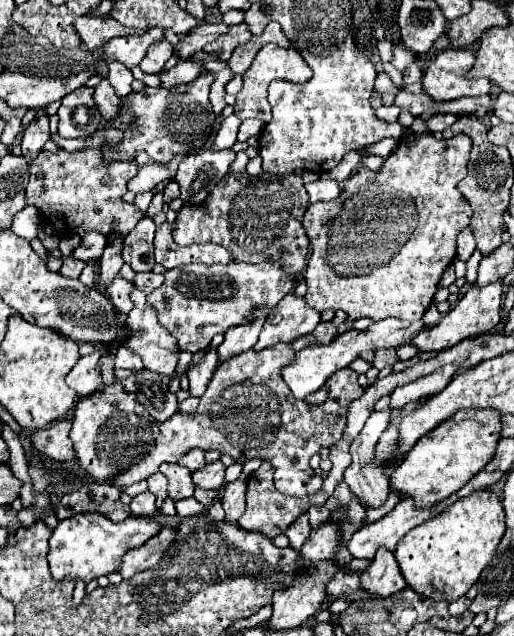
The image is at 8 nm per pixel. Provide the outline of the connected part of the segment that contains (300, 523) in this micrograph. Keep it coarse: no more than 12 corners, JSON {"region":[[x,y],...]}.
{"region":[[308,514],[286,530],[290,548],[300,552],[312,528]]}

